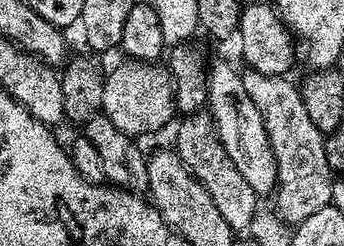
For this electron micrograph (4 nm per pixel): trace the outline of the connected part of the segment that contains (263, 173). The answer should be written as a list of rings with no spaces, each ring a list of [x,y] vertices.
[[[217,63],[208,68],[209,101],[207,110],[213,116],[213,124],[217,126],[219,141],[223,141],[223,149],[227,149],[227,157],[235,161],[235,169],[243,173],[247,185],[259,197],[272,196],[277,189],[277,162],[267,137],[267,129],[263,125],[263,117],[259,109],[255,109],[255,101],[247,97],[247,89],[243,89],[241,71],[229,63]]]

